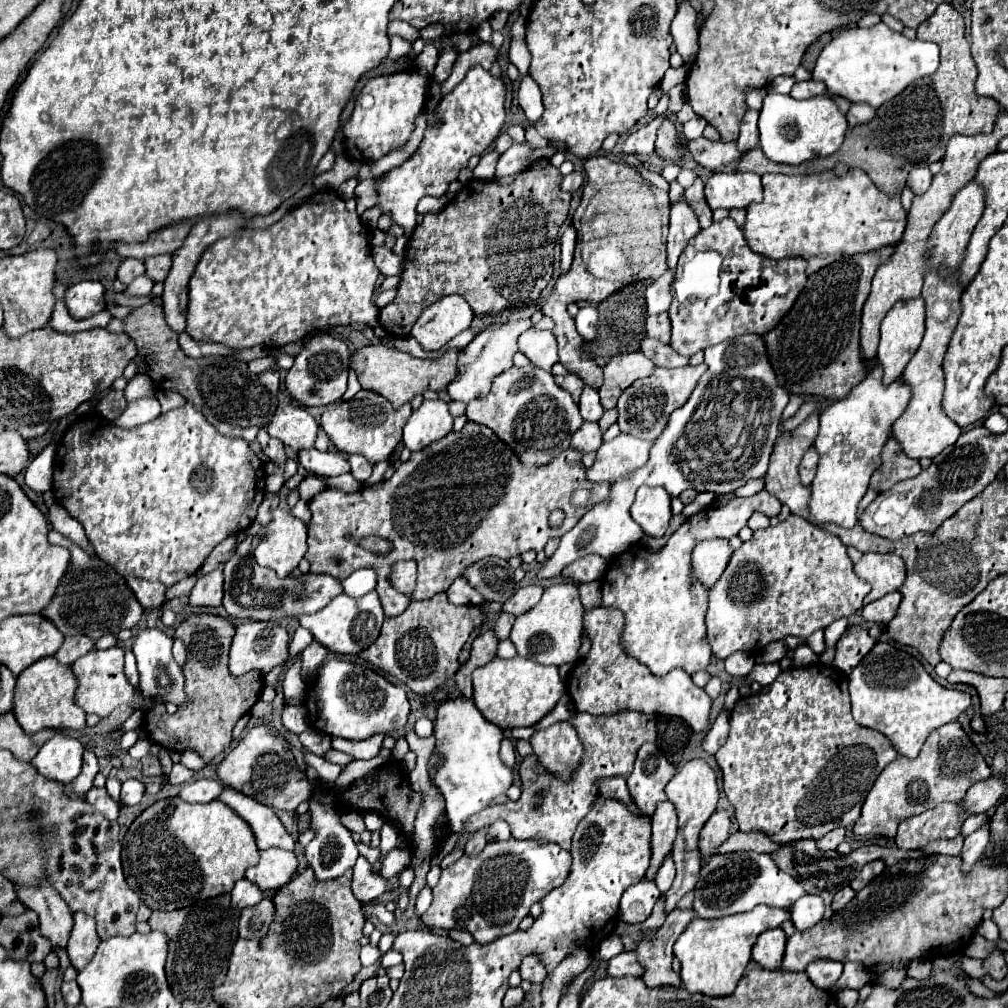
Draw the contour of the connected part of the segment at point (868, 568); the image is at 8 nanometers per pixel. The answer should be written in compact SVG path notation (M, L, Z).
M864 553L862 559L854 563L854 573L872 585L864 603L876 601L886 593L900 589L906 579L904 561L894 553Z

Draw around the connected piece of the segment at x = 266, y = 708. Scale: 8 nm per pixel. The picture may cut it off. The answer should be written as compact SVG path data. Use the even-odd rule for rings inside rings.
M262 699L252 707L252 717L258 717L258 719L266 719L266 717L272 717L272 705L270 703L264 703Z

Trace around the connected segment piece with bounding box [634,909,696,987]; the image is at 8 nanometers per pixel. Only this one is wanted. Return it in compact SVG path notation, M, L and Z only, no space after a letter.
M674 909L666 917L664 925L656 931L654 939L644 939L636 945L634 953L638 963L644 967L642 979L648 987L680 985L680 977L672 971L672 959L674 959L672 945L694 917L696 917L694 911Z

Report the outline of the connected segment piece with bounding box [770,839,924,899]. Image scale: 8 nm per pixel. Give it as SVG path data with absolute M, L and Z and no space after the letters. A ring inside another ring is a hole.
M800 839L800 841L792 841L786 845L780 845L776 851L770 853L770 857L774 859L774 863L784 871L794 875L794 879L798 879L804 885L806 893L816 893L822 899L832 899L834 893L838 891L838 887L846 887L850 883L850 879L854 879L858 875L858 871L862 869L862 865L874 861L874 859L882 859L886 865L896 863L898 859L904 857L922 857L924 853L920 851L904 851L904 849L888 849L888 847L878 847L878 845L870 845L870 847L858 847L854 849L850 855L840 855L838 851L822 851L816 847L814 839Z

